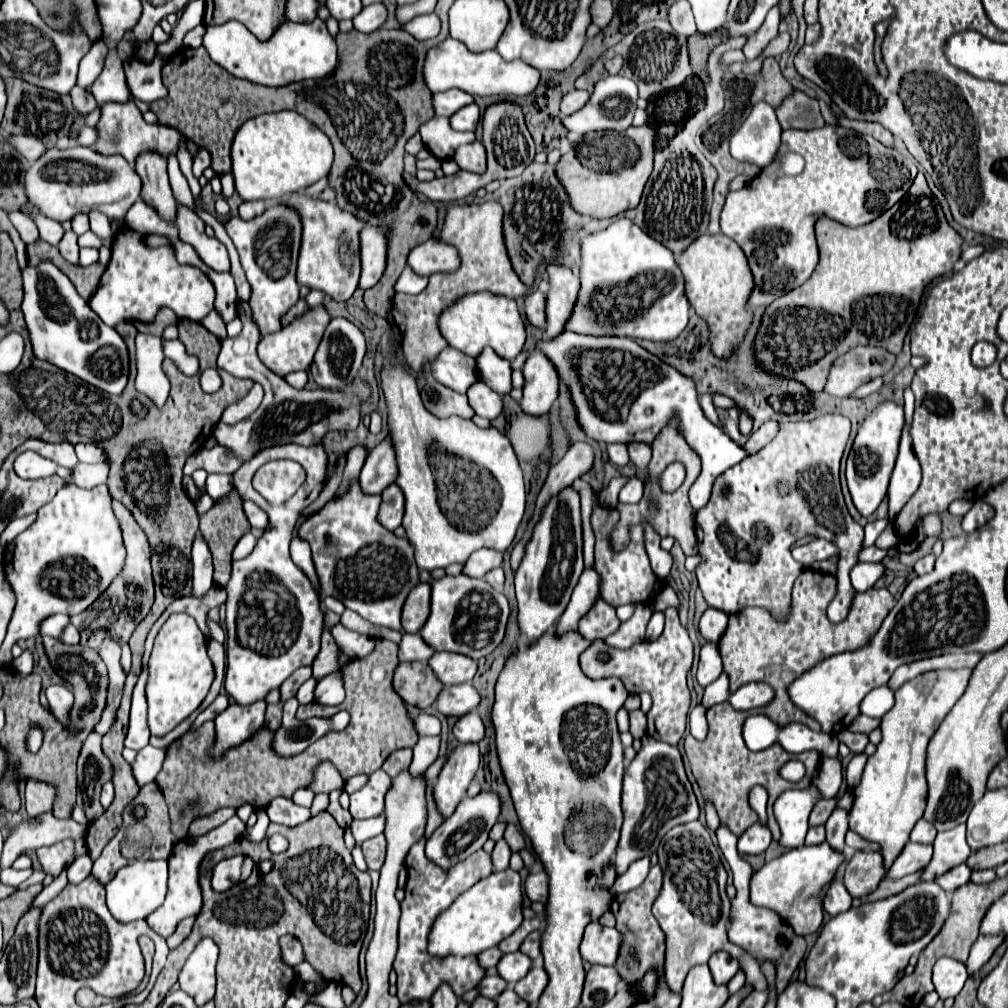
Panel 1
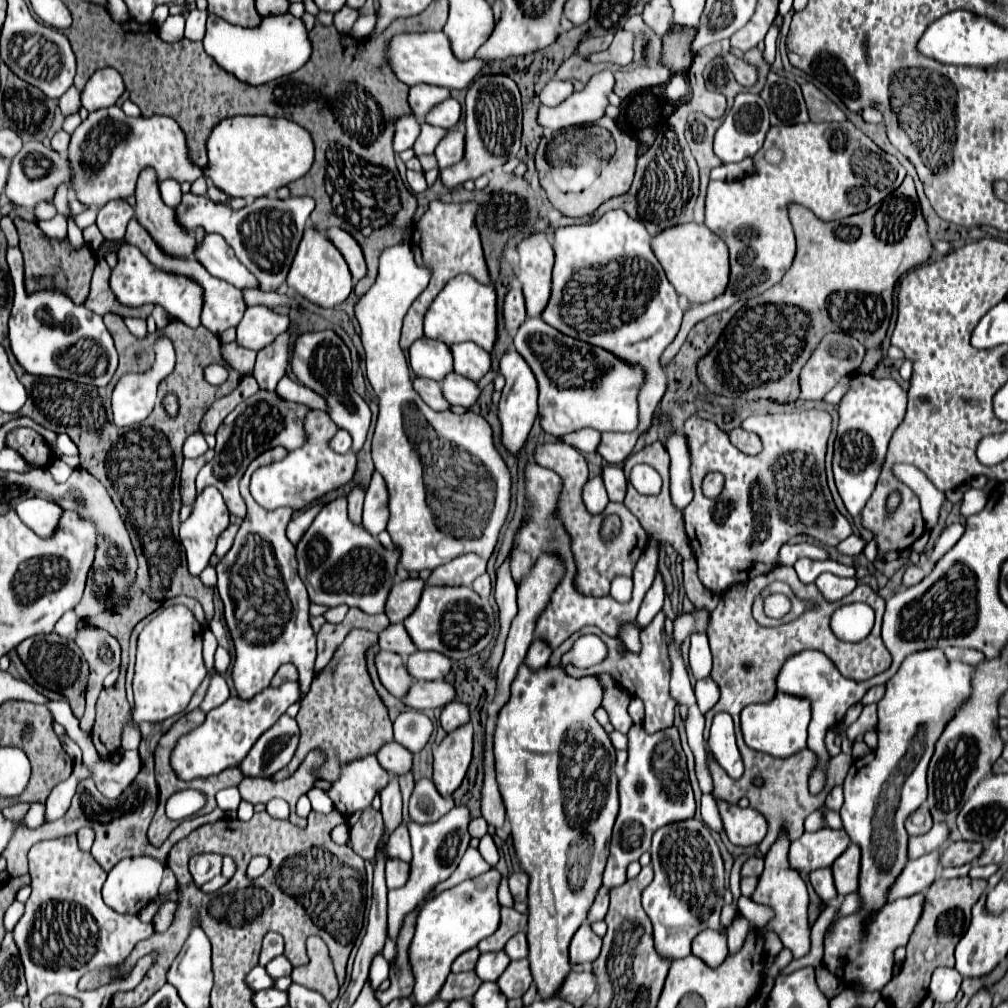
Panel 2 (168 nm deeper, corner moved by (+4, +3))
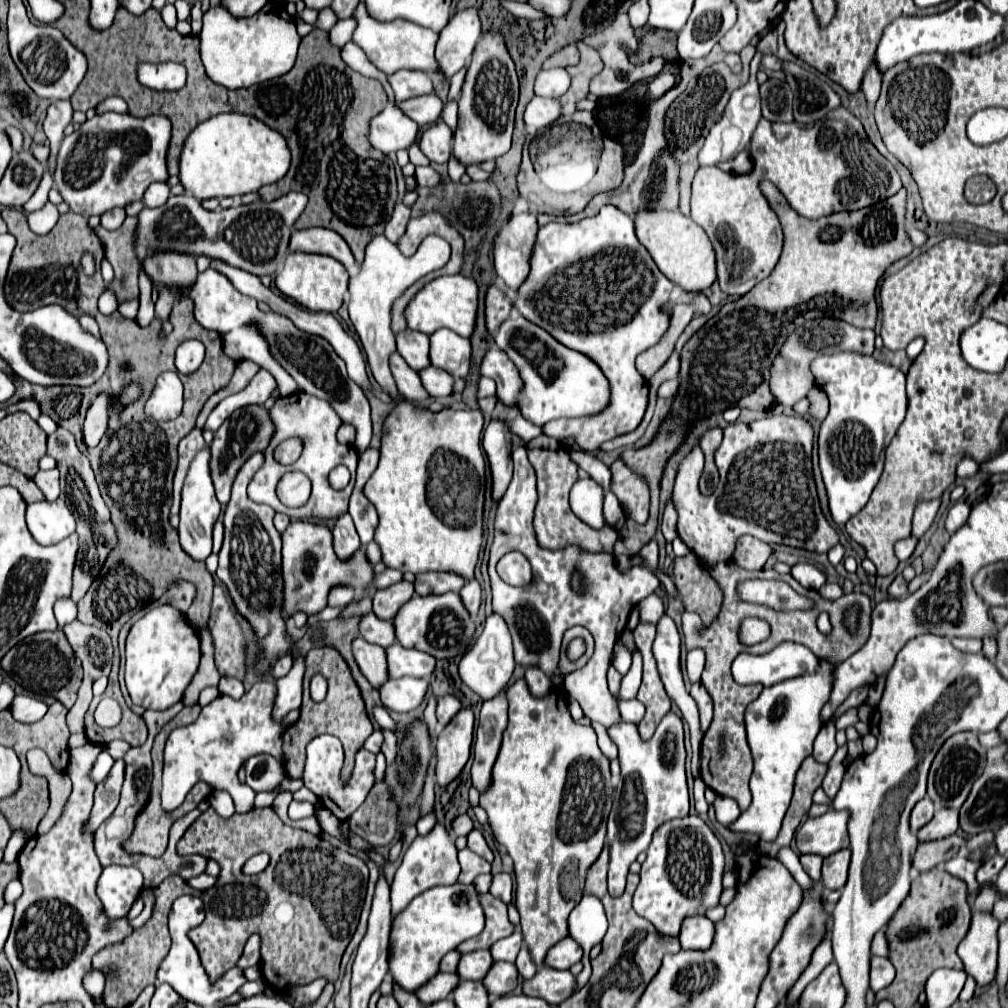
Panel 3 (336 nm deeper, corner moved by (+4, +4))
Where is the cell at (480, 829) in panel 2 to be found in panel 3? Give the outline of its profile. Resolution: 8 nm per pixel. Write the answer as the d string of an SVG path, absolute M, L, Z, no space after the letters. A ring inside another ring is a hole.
M467 814L455 818L455 822L453 822L453 834L455 836L467 836L471 830L473 830L473 820Z

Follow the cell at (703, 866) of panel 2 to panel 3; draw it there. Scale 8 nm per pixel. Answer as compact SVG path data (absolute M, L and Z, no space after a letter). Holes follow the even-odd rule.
M697 814L669 820L653 834L647 860L641 866L641 882L633 896L633 908L661 934L677 938L687 916L705 914L709 908L719 906L723 866L725 858L721 842Z

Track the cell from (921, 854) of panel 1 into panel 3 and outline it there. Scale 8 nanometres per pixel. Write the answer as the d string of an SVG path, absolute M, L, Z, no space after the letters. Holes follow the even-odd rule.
M943 808L939 812L935 812L933 820L929 824L925 824L919 832L917 832L917 840L919 842L927 842L927 840L941 840L947 838L951 834L955 834L959 828L957 824L957 812Z

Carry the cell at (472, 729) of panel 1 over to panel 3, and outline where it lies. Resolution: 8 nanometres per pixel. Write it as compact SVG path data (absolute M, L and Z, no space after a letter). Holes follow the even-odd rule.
M443 696L437 702L437 720L441 726L449 724L451 718L461 710L461 702L455 696Z

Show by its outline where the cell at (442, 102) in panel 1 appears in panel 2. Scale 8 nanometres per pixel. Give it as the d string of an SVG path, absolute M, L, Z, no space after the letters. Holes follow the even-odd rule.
M419 83L419 85L413 85L409 87L409 107L413 111L413 115L423 121L423 117L427 115L427 109L431 109L433 105L437 105L439 101L447 99L449 97L449 89L443 89L443 87L435 87L435 85L425 85L425 83Z

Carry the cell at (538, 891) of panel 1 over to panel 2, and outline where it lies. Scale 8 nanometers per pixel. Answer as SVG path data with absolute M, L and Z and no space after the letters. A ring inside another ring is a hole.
M523 871L509 875L509 891L515 903L527 899L527 875Z

